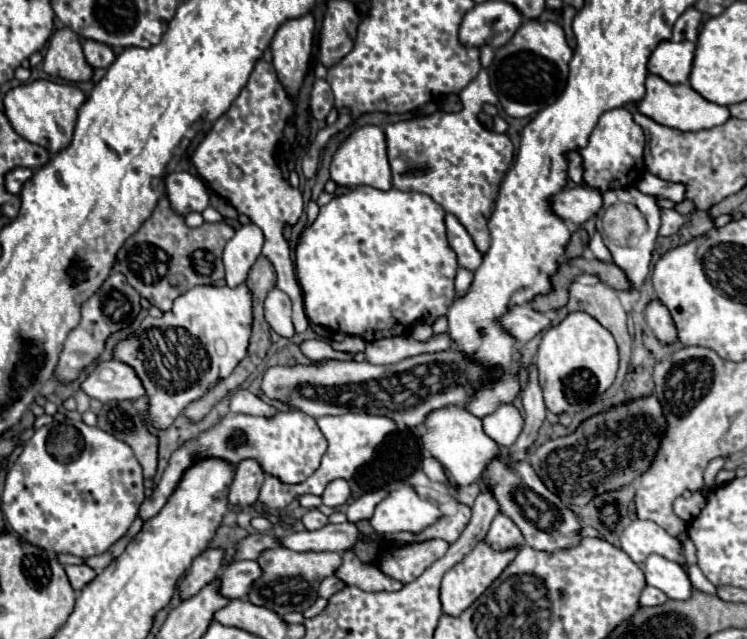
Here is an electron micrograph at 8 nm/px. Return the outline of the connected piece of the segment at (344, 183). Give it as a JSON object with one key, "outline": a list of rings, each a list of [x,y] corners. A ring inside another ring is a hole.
{"outline":[[[365,125],[361,129],[355,129],[335,151],[331,161],[331,179],[341,187],[357,187],[357,185],[369,185],[375,189],[391,189],[391,169],[387,161],[387,145],[385,145],[385,133],[377,125]]]}

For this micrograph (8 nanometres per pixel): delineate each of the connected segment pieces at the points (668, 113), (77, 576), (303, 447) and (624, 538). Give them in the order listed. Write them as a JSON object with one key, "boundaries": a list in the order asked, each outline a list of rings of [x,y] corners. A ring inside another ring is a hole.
{"boundaries":[[[[649,75],[645,81],[645,87],[647,87],[647,93],[639,103],[635,103],[635,109],[661,125],[681,129],[681,131],[701,131],[701,129],[711,129],[711,127],[723,125],[731,117],[727,107],[709,103],[697,91],[693,91],[689,85],[681,85],[681,83],[671,85],[657,75]]],[[[67,565],[65,567],[67,571],[67,577],[69,577],[69,583],[71,587],[79,593],[91,579],[95,579],[95,571],[87,565]]],[[[283,411],[277,413],[271,419],[265,417],[251,417],[251,415],[231,415],[221,419],[215,427],[201,433],[195,441],[185,443],[181,449],[177,449],[171,455],[169,467],[165,469],[159,485],[153,489],[151,497],[147,497],[141,503],[139,517],[143,521],[151,519],[161,511],[161,507],[167,503],[169,495],[175,491],[177,483],[181,481],[181,475],[185,469],[189,469],[199,457],[219,457],[231,463],[241,463],[243,459],[257,459],[265,473],[279,477],[283,483],[301,483],[305,481],[321,463],[323,453],[327,451],[327,439],[321,435],[317,423],[313,417],[305,415],[303,411]]],[[[631,521],[631,525],[621,535],[621,549],[635,563],[643,563],[651,553],[657,553],[679,565],[685,565],[681,541],[653,521]]]]}

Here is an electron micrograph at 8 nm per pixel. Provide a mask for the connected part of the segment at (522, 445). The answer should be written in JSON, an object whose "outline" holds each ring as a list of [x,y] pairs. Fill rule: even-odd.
{"outline":[[[533,363],[529,367],[529,379],[521,391],[521,399],[523,399],[523,407],[525,407],[525,427],[517,439],[517,449],[513,451],[507,451],[507,455],[511,459],[527,459],[527,451],[529,447],[533,445],[535,437],[537,437],[537,431],[541,427],[541,423],[545,421],[545,403],[543,403],[543,393],[541,393],[541,387],[539,387],[539,373],[537,373],[537,365]]]}

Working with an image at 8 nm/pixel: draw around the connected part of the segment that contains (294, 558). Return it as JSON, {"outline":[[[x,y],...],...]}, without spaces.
{"outline":[[[275,547],[275,549],[267,549],[257,559],[257,563],[259,563],[263,573],[251,585],[247,599],[253,605],[267,607],[277,615],[285,615],[291,611],[303,613],[305,609],[309,609],[315,603],[319,583],[325,577],[335,573],[335,569],[341,565],[341,555],[335,551],[329,551],[329,553],[297,553],[297,551],[291,551],[285,547]]]}

